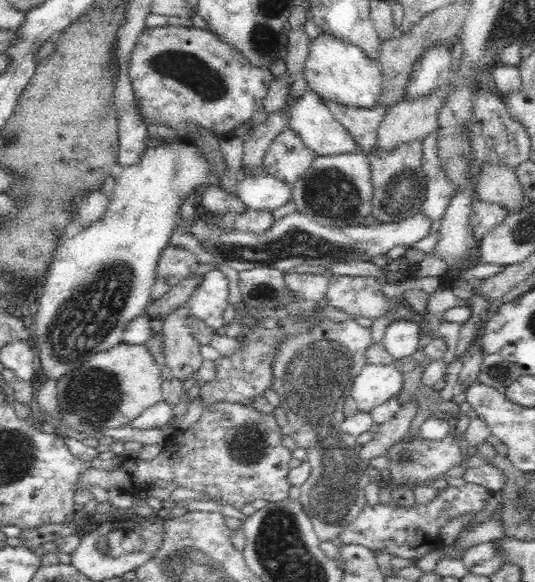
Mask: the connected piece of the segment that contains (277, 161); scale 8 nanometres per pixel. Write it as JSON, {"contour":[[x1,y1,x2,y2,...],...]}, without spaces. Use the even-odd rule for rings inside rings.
{"contour":[[287,127,271,142,262,164,267,175,293,186,317,156,307,149,297,132]]}

